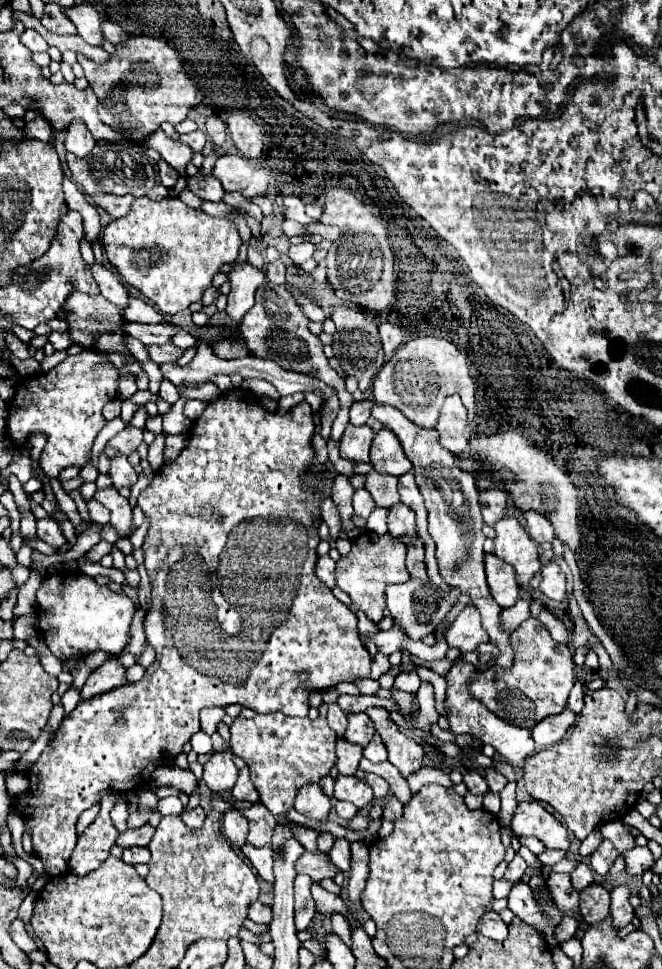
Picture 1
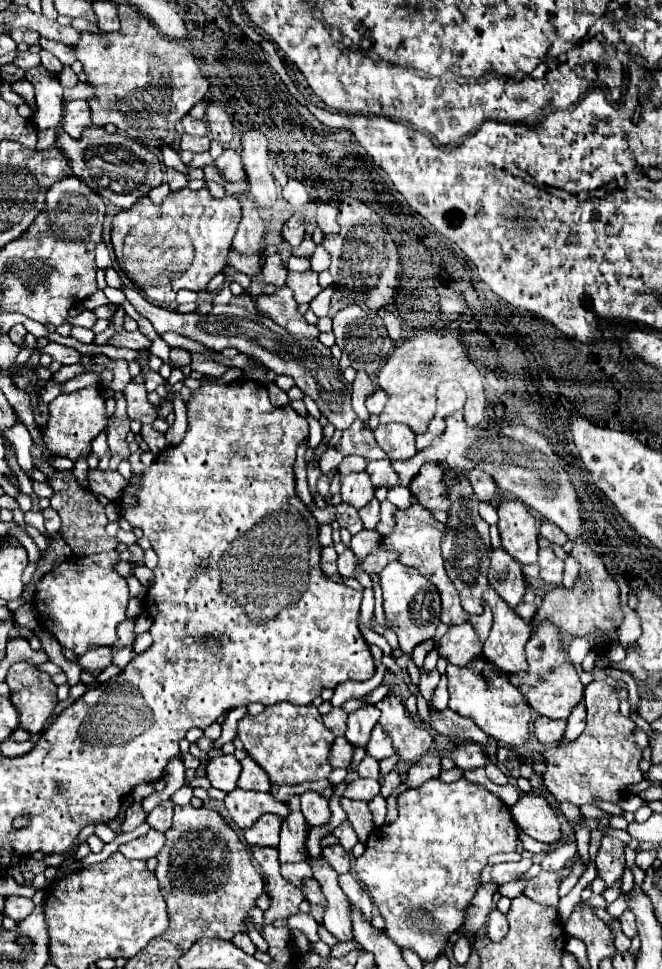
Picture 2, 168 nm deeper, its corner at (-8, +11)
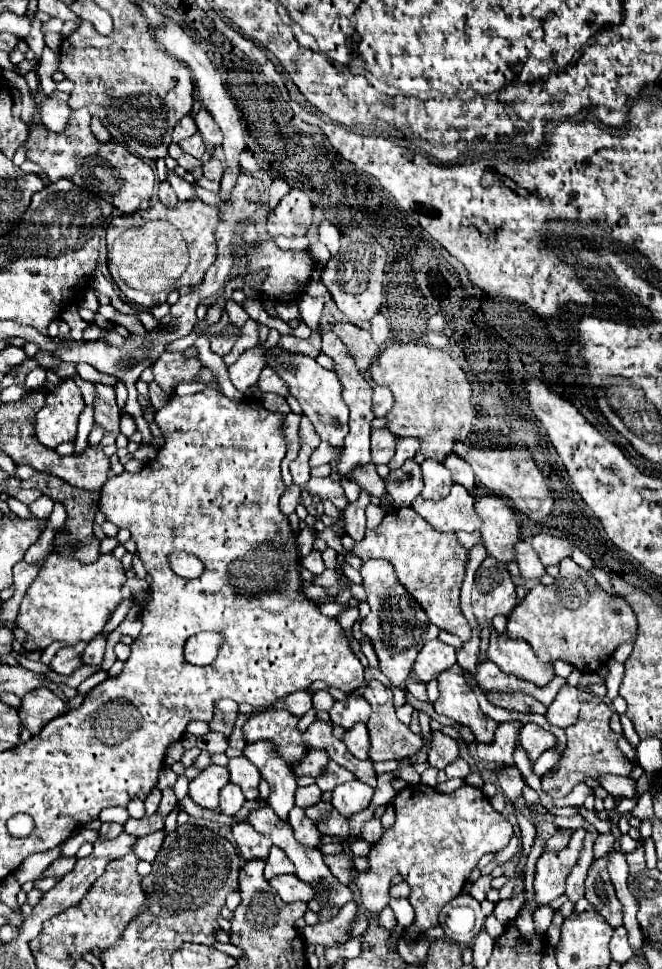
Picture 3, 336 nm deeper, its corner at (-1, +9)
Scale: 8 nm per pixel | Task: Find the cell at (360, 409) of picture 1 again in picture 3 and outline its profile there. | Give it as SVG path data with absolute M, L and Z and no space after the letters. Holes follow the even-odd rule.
M375 386L373 389L373 412L377 417L384 417L393 407L393 395L387 387Z

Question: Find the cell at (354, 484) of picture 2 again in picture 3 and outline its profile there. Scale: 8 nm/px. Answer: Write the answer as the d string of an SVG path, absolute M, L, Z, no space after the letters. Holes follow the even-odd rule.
M311 477L307 483L305 483L305 491L311 495L311 497L321 497L321 499L329 499L339 511L343 511L347 507L347 499L343 495L343 487L339 483L335 483L333 479L325 477L325 479L317 479L317 477Z

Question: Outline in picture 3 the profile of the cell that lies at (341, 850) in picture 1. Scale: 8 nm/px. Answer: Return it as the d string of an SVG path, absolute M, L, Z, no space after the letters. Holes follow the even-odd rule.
M319 801L311 807L305 809L307 819L311 819L321 835L337 835L343 839L343 843L347 843L347 835L349 835L349 825L347 819L335 811L335 807L331 803Z

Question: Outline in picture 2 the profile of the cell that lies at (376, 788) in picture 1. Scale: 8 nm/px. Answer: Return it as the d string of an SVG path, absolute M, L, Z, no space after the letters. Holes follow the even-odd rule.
M366 755L366 757L362 759L362 763L358 765L358 773L360 773L360 777L378 779L378 775L380 775L380 763L374 761L374 757Z

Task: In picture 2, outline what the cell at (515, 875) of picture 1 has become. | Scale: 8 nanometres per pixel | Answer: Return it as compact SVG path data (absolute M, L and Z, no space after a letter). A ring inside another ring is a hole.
M520 859L518 863L500 863L492 867L492 881L508 883L518 879L522 873L526 873L532 867L532 859Z

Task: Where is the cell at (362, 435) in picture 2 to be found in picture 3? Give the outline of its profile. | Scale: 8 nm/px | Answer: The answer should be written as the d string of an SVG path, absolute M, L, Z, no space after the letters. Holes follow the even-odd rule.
M321 441L321 445L311 453L311 459L309 459L309 465L311 467L317 467L317 465L325 465L325 463L331 463L331 459L335 459L339 455L339 451L335 447L331 447L329 443Z

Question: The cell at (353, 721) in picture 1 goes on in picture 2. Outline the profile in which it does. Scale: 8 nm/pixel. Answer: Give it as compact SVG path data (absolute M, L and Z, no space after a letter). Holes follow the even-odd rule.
M368 705L368 707L362 707L354 713L350 713L346 739L352 745L360 745L362 749L366 749L366 741L370 741L372 727L378 723L378 717L380 717L380 713L374 705Z

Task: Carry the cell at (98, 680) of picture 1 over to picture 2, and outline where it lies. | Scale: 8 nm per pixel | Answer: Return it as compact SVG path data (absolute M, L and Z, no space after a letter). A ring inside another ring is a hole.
M98 647L98 649L86 651L84 655L78 657L78 665L92 673L100 673L112 665L112 653L114 653L112 647Z

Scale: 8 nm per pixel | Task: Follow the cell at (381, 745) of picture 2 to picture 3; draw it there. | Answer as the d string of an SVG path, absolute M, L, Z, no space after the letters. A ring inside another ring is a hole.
M355 723L355 727L347 729L343 733L345 747L351 751L351 755L355 755L357 759L367 759L367 751L369 751L369 733L365 723Z

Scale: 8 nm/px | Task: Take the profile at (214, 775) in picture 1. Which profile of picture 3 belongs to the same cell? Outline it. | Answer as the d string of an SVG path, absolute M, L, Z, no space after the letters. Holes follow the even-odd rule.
M211 765L189 785L189 797L203 809L215 811L219 807L219 791L229 783L225 767Z

